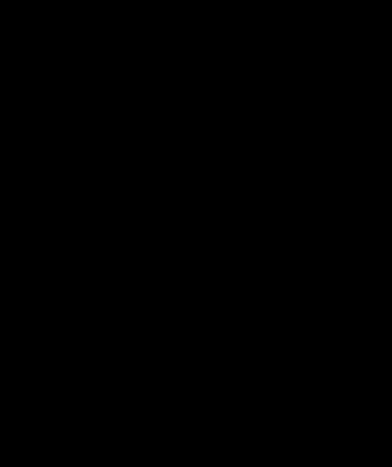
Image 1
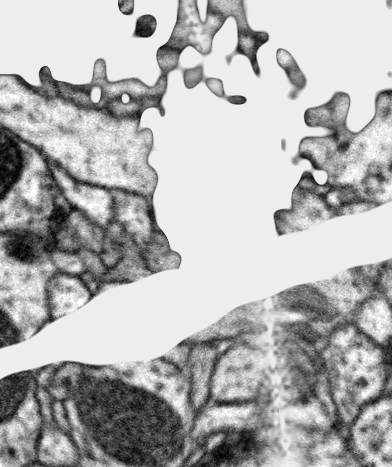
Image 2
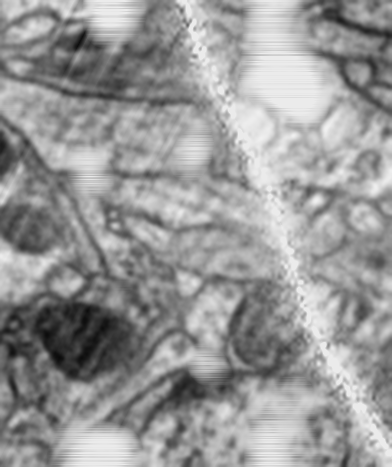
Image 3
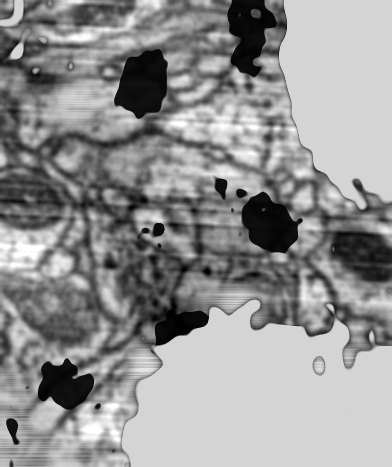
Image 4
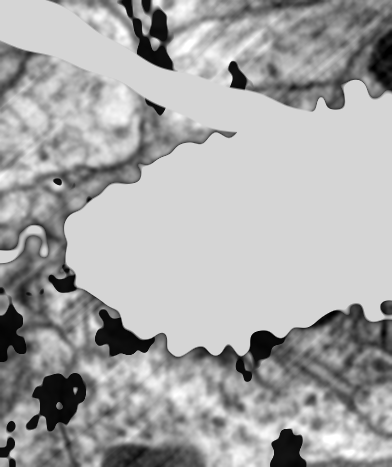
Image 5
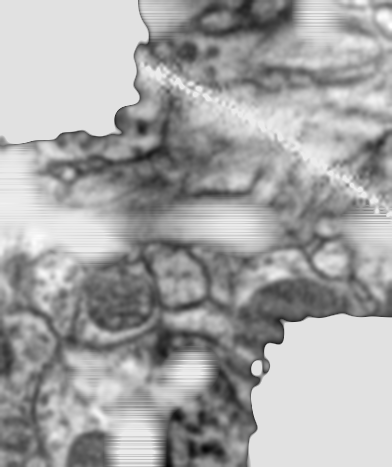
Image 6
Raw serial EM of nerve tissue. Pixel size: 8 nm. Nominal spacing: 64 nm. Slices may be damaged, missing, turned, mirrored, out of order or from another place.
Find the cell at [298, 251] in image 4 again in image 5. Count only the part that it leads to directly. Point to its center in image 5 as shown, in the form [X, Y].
[46, 208]

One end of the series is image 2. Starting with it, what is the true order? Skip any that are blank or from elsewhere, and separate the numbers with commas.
2, 6, 5, 3, 4

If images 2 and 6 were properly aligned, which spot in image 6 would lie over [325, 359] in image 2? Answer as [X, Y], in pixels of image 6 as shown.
[85, 281]

